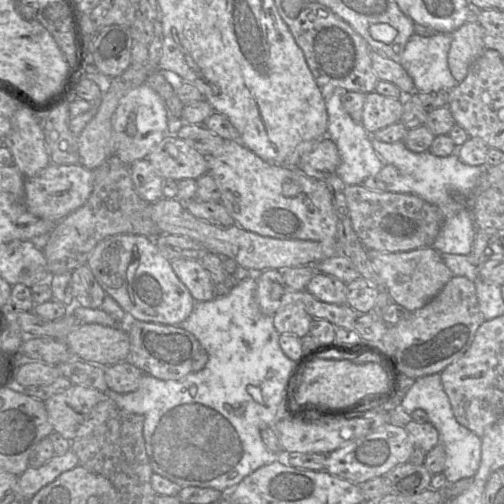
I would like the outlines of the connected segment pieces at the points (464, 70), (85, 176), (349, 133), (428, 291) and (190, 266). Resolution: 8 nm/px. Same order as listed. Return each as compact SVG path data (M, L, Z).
M470 19L450 36L448 67L454 79L459 83L466 77L471 64L485 49L483 28L475 19Z
M50 163L36 176L24 178L25 205L33 215L58 223L85 204L93 190L93 182L93 170L89 170L81 164L57 165Z
M336 87L334 92L325 99L328 116L326 136L336 144L341 159L336 175L346 186L362 185L366 178L379 174L384 162L372 147L372 135L364 129L361 123L355 122L343 108L341 96L344 92L347 91Z
M432 246L404 252L368 250L368 257L385 282L393 302L413 312L433 299L453 277L441 254Z
M175 259L171 261L171 266L196 302L210 301L215 298L215 284L198 260Z

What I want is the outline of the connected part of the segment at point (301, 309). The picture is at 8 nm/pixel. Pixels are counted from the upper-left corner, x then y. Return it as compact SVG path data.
M302 302L287 304L273 315L274 326L279 334L294 334L299 338L309 334L312 320Z

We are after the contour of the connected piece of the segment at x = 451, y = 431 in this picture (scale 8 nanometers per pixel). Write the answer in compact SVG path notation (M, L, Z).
M440 373L415 379L414 384L401 398L399 405L390 409L388 423L404 427L412 421L411 413L416 409L422 409L427 413L429 422L439 433L439 442L444 446L446 452L443 474L447 482L454 483L463 478L472 478L480 465L481 438L456 420L449 397L444 391Z

